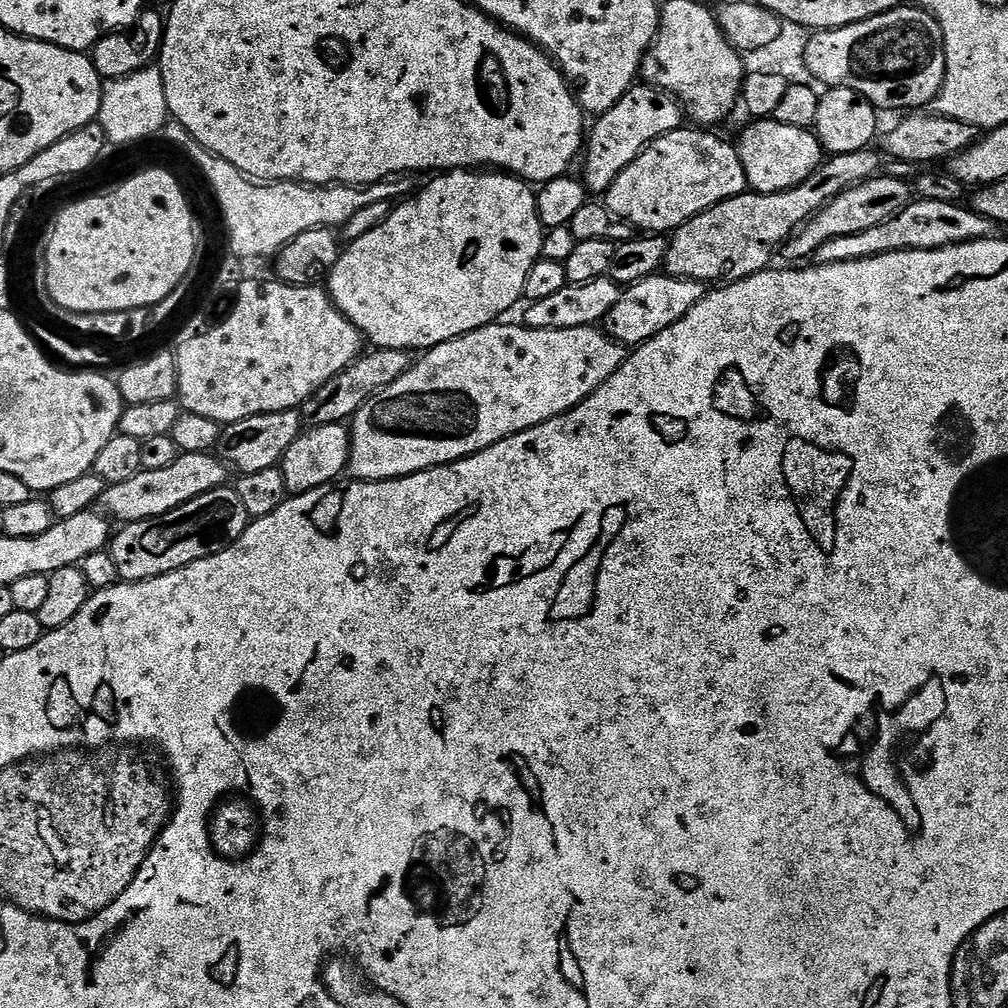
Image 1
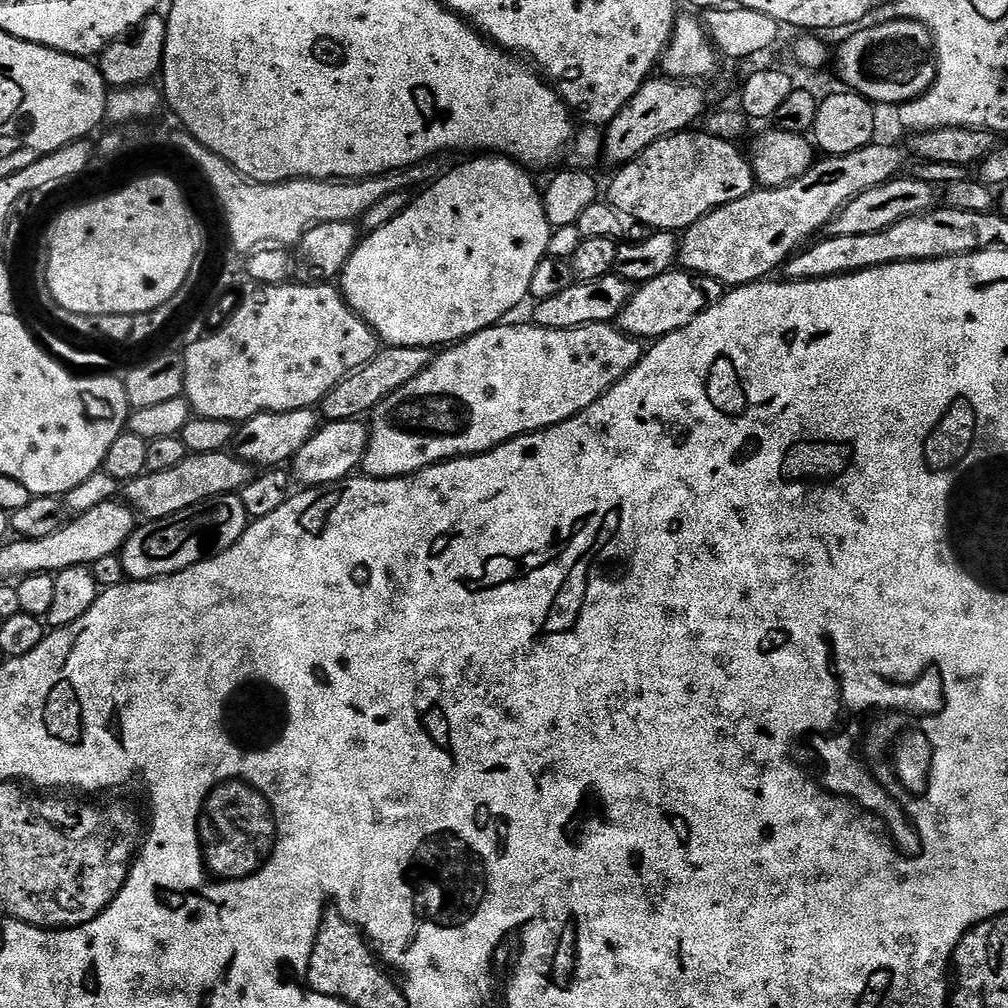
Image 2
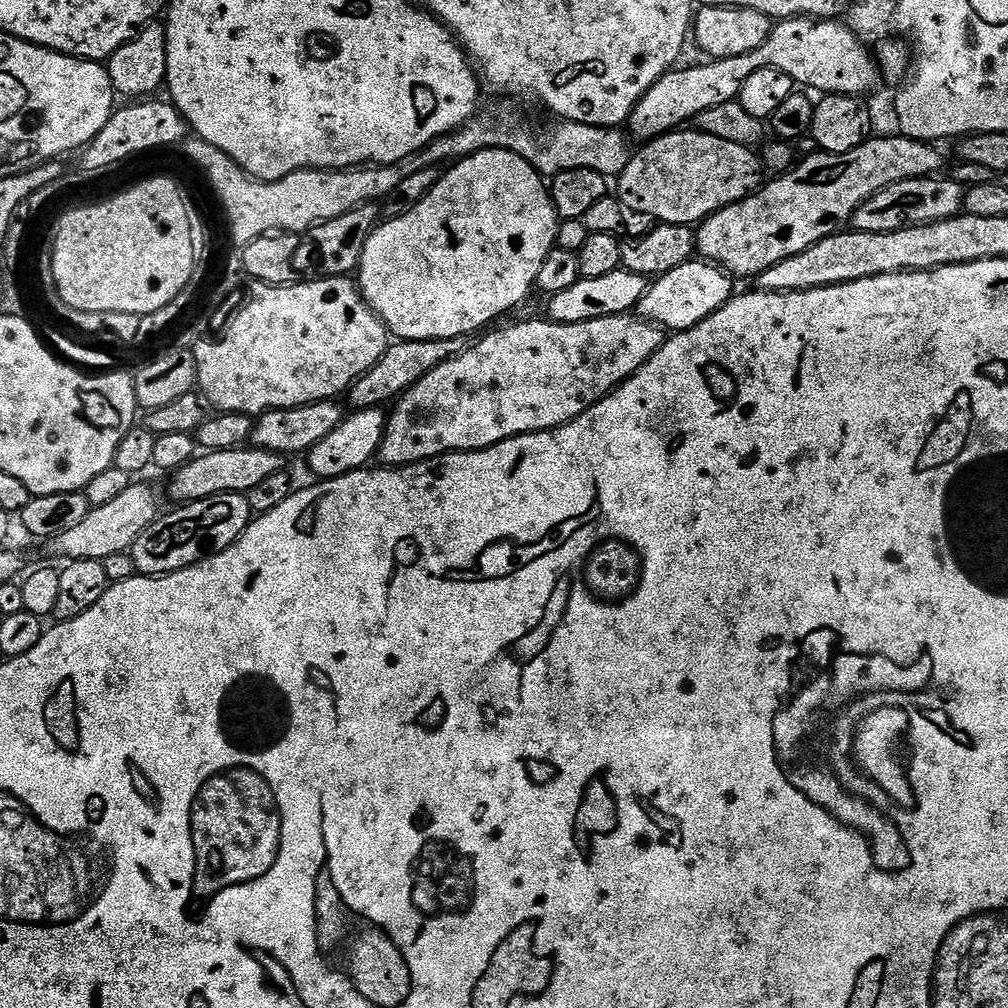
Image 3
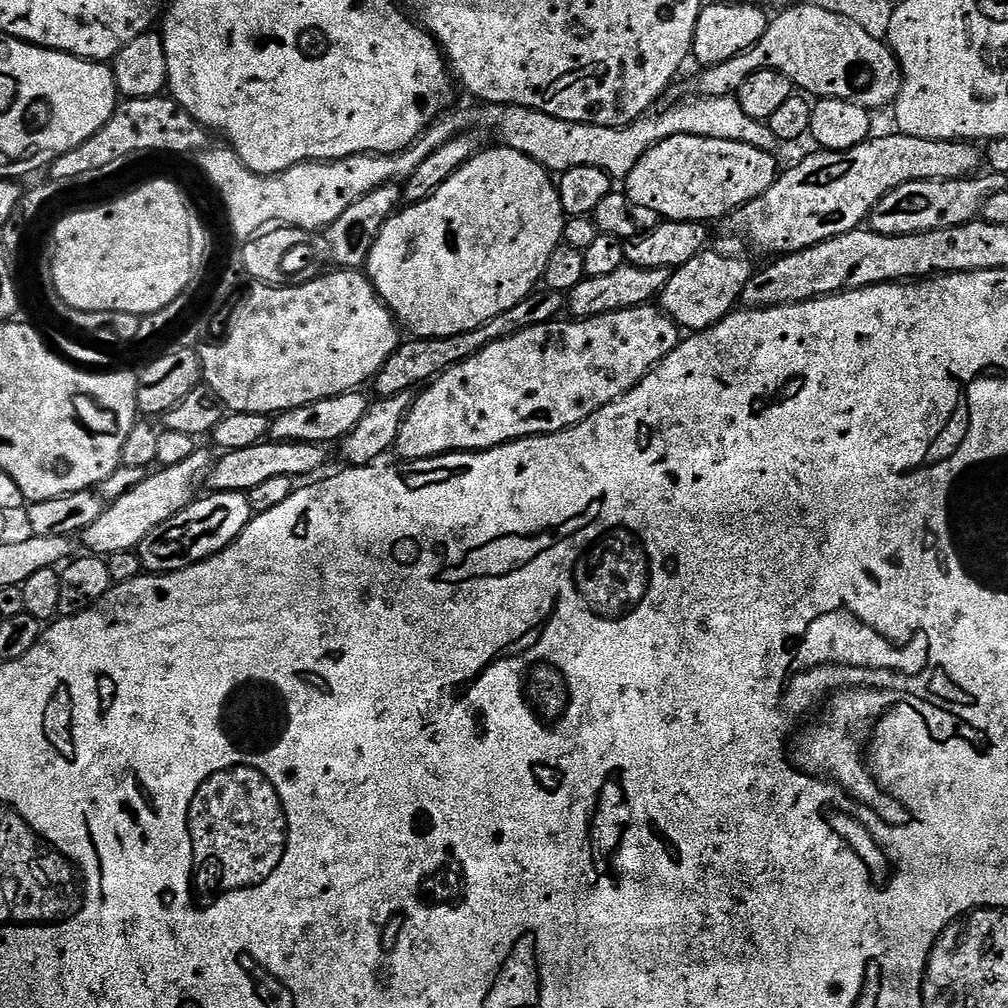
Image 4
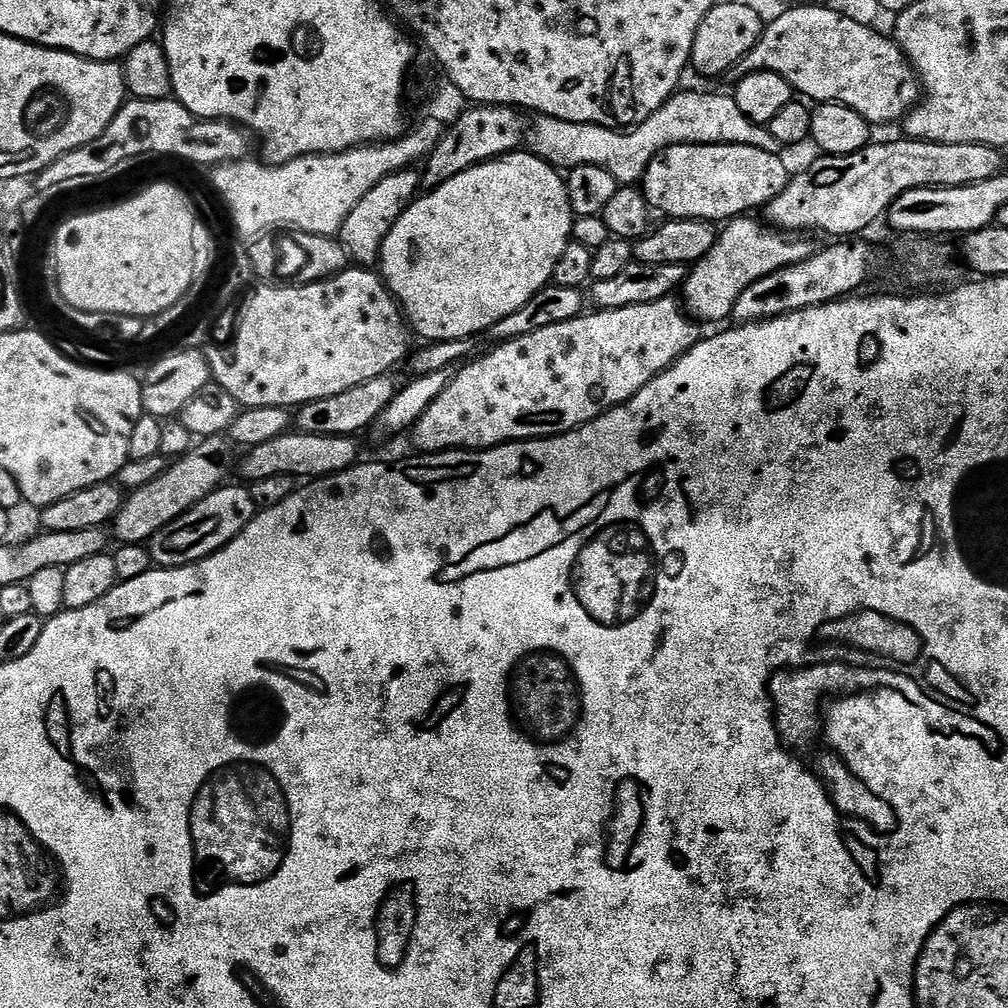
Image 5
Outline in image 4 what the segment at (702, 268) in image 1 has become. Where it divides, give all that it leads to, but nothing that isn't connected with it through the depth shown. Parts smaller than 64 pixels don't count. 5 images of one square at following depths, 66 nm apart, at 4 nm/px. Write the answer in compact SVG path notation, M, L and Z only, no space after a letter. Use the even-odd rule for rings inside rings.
M873 135L845 152L816 150L789 172L781 171L766 194L736 209L730 221L760 252L806 250L823 240L855 232L871 217L883 196L906 182L963 180L982 164L981 149L979 152L972 142L891 135Z

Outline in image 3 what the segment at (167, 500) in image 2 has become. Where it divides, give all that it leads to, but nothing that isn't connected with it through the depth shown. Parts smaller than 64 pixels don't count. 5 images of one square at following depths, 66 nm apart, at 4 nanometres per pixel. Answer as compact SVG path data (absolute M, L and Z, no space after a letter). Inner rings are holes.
M245 446L234 450L218 450L197 454L189 464L171 473L168 492L180 504L193 504L196 500L210 498L227 492L246 494L266 477L285 467L285 457L270 450Z

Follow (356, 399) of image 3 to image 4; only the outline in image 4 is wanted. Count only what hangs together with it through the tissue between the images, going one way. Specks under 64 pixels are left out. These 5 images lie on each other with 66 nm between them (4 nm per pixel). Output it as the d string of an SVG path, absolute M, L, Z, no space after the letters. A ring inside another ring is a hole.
M541 287L526 298L522 298L518 306L510 306L510 310L498 314L498 318L490 318L490 322L482 326L474 326L474 330L466 330L462 334L454 334L446 338L405 339L394 350L394 354L390 354L386 366L382 366L382 370L376 375L374 387L377 393L375 395L383 398L419 389L435 380L437 376L441 376L446 369L453 368L458 362L466 362L466 358L474 358L478 350L486 350L486 346L502 338L510 338L527 328L553 323L559 317L556 315L560 311L563 313L565 308L565 293Z

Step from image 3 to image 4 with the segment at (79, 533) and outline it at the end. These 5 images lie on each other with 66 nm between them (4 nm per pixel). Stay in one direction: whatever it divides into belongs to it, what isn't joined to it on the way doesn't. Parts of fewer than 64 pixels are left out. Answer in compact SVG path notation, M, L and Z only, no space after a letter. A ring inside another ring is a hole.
M197 450L190 454L190 458L186 458L186 462L178 462L178 466L157 467L151 474L145 475L144 480L134 486L134 490L126 490L122 498L111 501L104 512L98 514L98 519L86 526L82 533L82 540L88 547L85 549L93 556L105 558L110 554L118 554L118 550L139 549L142 538L146 538L150 530L162 526L162 522L170 522L174 514L178 514L197 499L196 483L199 480L201 483L202 477L213 463L214 456L204 450Z

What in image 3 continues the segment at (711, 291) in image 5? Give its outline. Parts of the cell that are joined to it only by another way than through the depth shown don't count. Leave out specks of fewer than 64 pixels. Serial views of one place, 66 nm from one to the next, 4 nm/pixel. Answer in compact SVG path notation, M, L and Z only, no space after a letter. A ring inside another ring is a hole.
M693 258L682 266L674 266L674 270L655 277L649 283L646 294L642 294L638 312L643 319L659 324L669 333L685 332L726 306L726 302L734 295L732 283L733 277L723 268L710 264L703 258Z

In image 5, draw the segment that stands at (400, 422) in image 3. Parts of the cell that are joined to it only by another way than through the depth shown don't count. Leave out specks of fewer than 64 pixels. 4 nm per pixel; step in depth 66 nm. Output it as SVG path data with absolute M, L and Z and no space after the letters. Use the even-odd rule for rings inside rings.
M676 298L650 302L646 306L626 306L622 310L596 310L593 313L593 316L581 314L570 322L558 322L554 326L546 326L546 330L534 330L534 334L526 334L522 338L497 343L493 347L496 348L493 352L486 353L487 351L485 351L483 354L477 355L471 362L465 363L457 371L450 386L446 386L446 390L442 390L442 394L438 394L438 398L434 398L434 402L430 402L430 406L422 414L422 418L416 423L415 428L411 429L410 437L412 436L413 442L420 447L417 449L424 454L449 450L483 450L494 448L497 444L539 440L549 436L561 436L564 432L572 432L581 424L589 424L603 412L609 412L611 408L617 408L619 404L626 403L631 396L638 394L638 390L642 390L642 386L646 386L646 382L650 382L658 374L666 371L678 357L689 352L702 338L701 325L685 313L681 301Z

